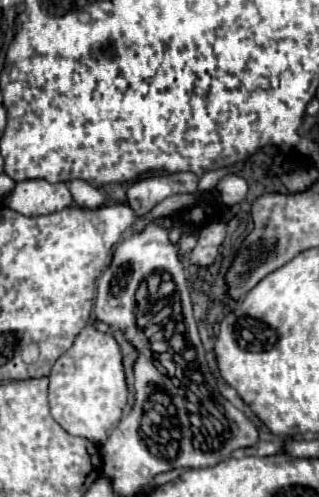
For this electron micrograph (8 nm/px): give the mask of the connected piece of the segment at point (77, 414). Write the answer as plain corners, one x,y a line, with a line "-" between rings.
90,320
90,324
76,336
72,348
62,354
62,358
58,358
58,362
52,366
48,390
50,414
68,434
86,438
88,442
100,446
108,438
108,428
120,420
126,398
128,388
118,344
110,334
98,332
94,320

